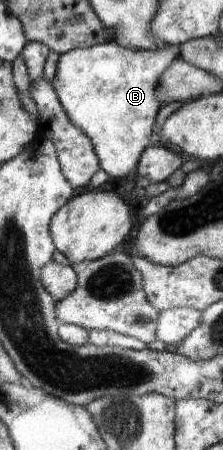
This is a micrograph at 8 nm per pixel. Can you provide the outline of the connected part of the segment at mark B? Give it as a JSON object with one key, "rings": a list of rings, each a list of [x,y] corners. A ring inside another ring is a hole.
{"rings":[[[112,39],[103,45],[76,49],[59,56],[51,83],[53,89],[65,108],[67,117],[91,139],[100,167],[110,178],[117,180],[135,177],[136,182],[136,168],[141,157],[156,141],[155,125],[159,111],[162,109],[158,94],[160,81],[179,57],[179,46],[167,44],[155,50],[139,51],[139,49],[123,47]]]}

